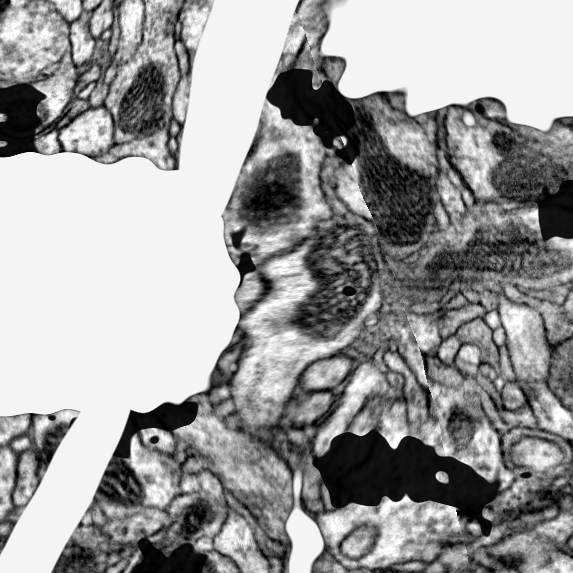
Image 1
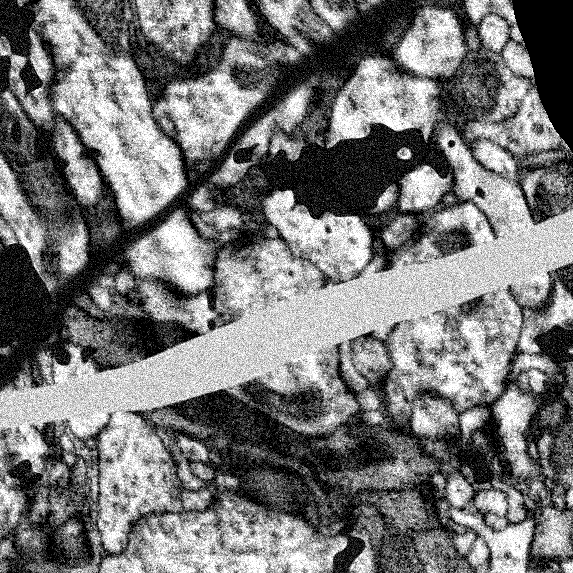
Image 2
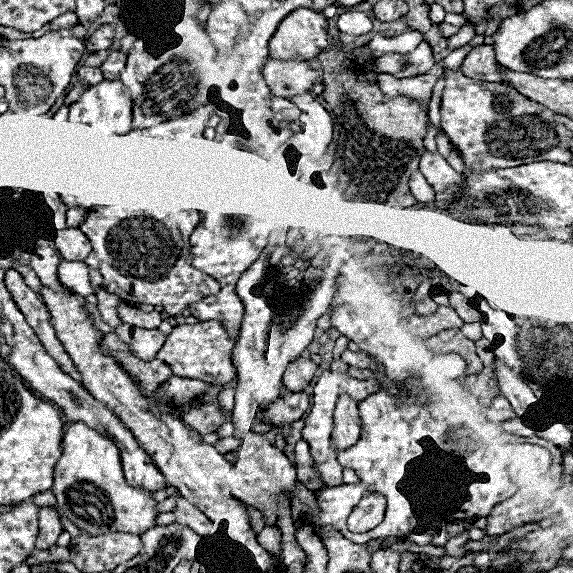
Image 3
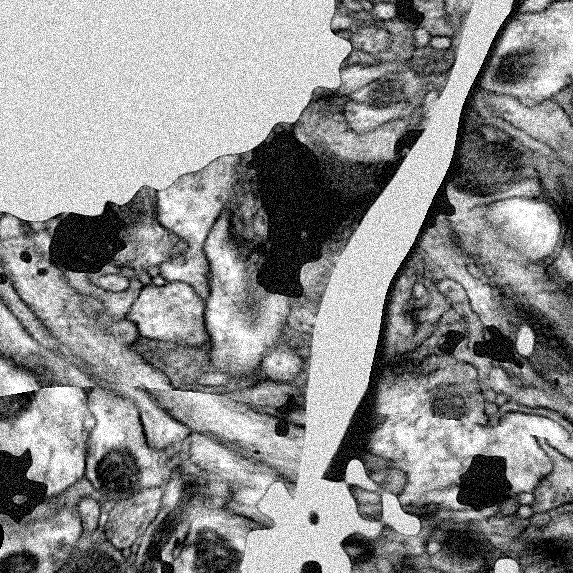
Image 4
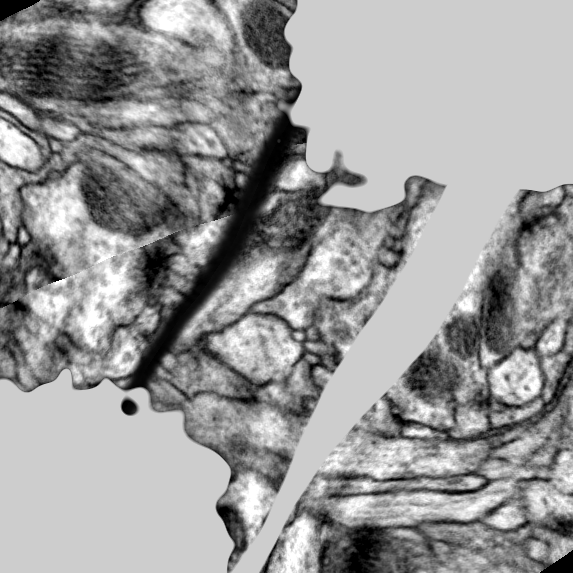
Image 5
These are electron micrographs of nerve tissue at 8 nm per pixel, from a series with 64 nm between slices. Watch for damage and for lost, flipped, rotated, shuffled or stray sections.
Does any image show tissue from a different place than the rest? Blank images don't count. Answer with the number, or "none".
2

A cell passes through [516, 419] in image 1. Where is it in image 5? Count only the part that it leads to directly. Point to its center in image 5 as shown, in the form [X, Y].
[23, 112]

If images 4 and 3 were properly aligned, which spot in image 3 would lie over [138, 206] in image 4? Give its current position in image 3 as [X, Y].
[170, 250]

